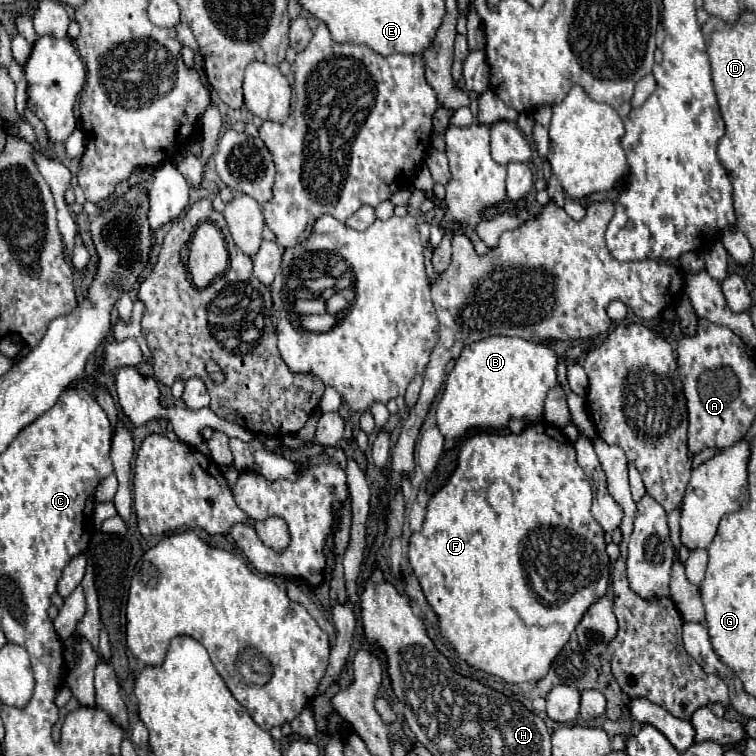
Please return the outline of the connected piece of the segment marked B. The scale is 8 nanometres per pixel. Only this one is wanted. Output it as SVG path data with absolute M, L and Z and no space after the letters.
M493 336L463 348L453 372L447 376L443 398L437 406L437 428L445 438L461 438L471 428L505 428L511 418L527 418L537 422L543 414L547 392L557 386L557 354L545 346L523 338Z

